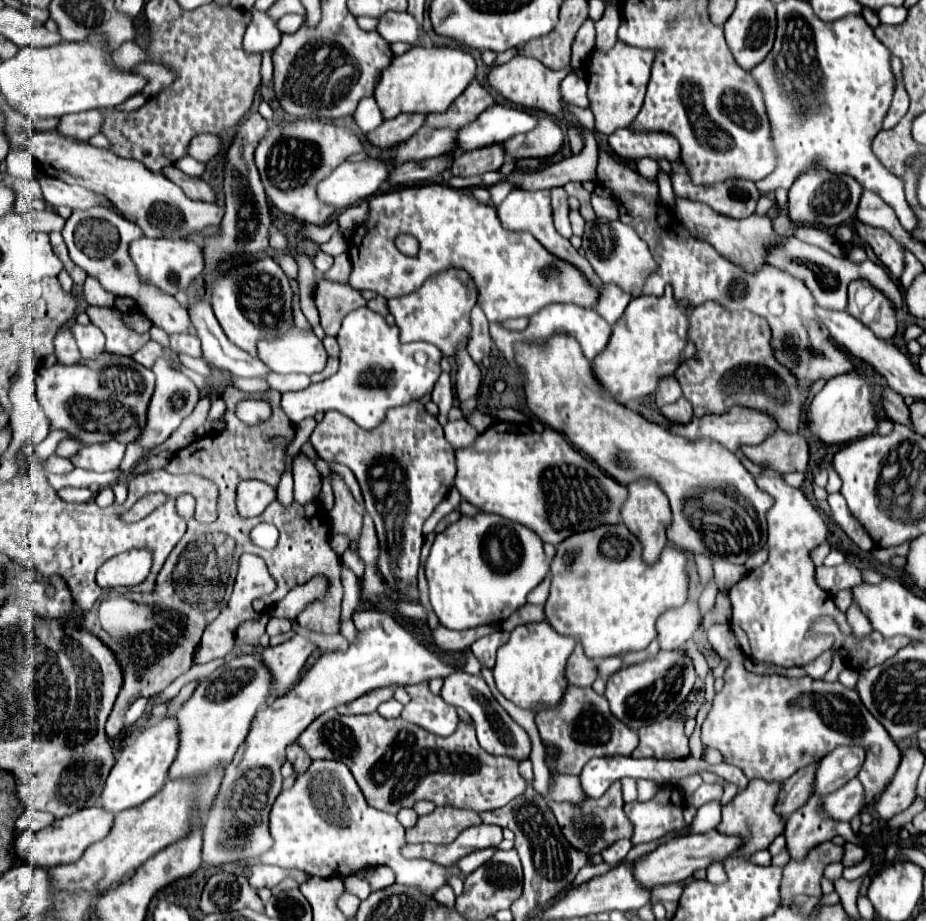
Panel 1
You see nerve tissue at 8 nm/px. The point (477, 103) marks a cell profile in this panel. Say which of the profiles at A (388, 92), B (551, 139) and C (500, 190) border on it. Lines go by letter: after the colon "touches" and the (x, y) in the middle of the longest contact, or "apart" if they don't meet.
A: touches (452, 101)
B: apart
C: apart

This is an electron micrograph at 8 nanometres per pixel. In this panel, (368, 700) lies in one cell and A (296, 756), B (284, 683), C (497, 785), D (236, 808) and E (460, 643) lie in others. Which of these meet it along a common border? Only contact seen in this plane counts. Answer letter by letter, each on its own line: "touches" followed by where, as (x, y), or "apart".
A: apart
B: apart
C: touches (354, 714)
D: touches (363, 694)
E: apart

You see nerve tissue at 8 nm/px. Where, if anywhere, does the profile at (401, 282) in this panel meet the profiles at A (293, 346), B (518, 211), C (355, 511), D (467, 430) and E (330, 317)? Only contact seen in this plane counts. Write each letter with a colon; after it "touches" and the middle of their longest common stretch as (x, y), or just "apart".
A: apart
B: touches (546, 249)
C: apart
D: apart
E: touches (353, 287)

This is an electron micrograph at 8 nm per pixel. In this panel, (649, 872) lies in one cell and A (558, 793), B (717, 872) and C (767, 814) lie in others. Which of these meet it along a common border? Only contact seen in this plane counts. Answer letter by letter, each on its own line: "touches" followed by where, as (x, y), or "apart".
A: apart
B: touches (714, 863)
C: touches (732, 835)

